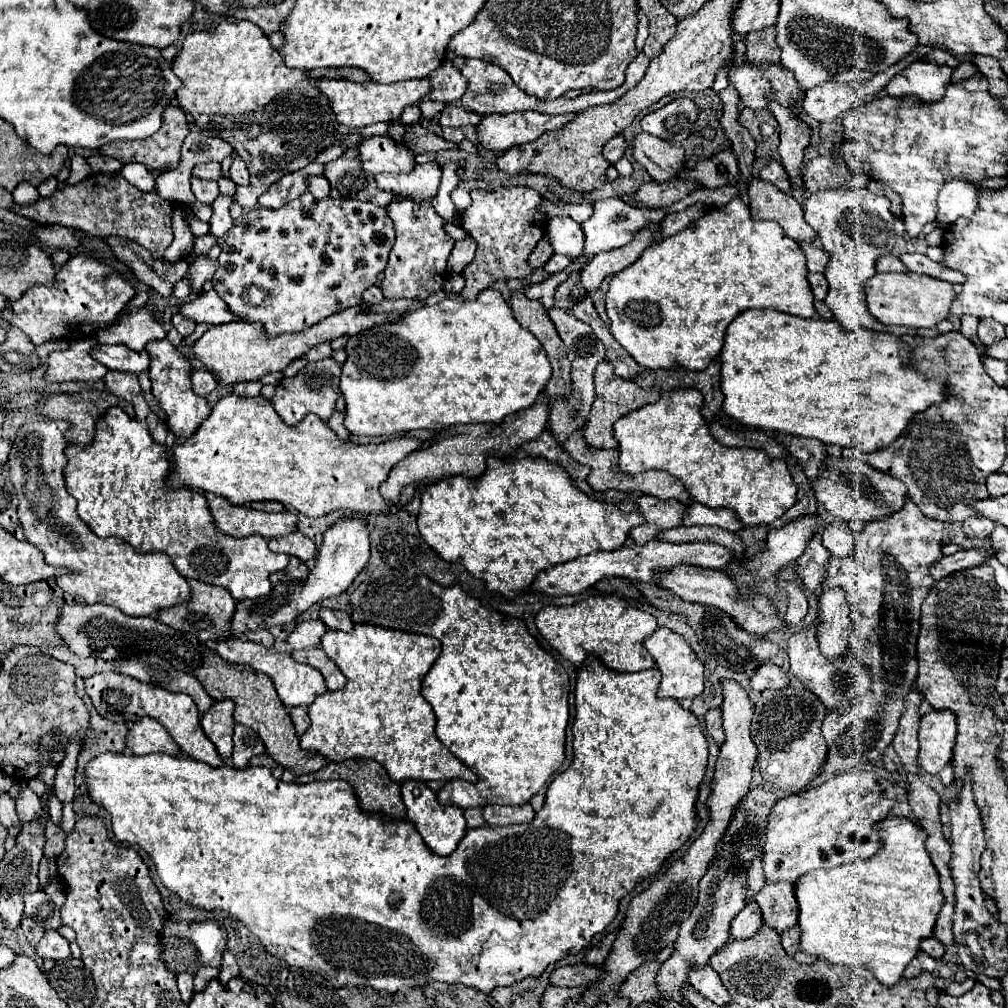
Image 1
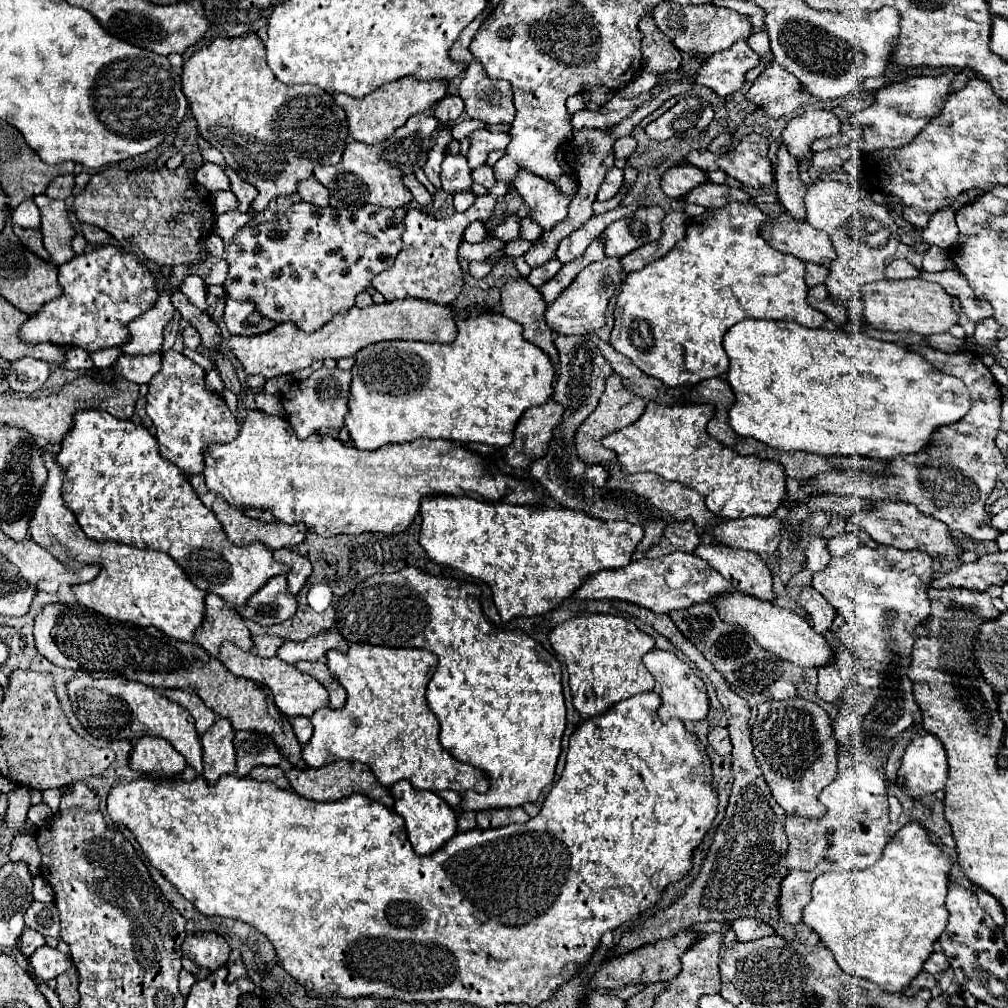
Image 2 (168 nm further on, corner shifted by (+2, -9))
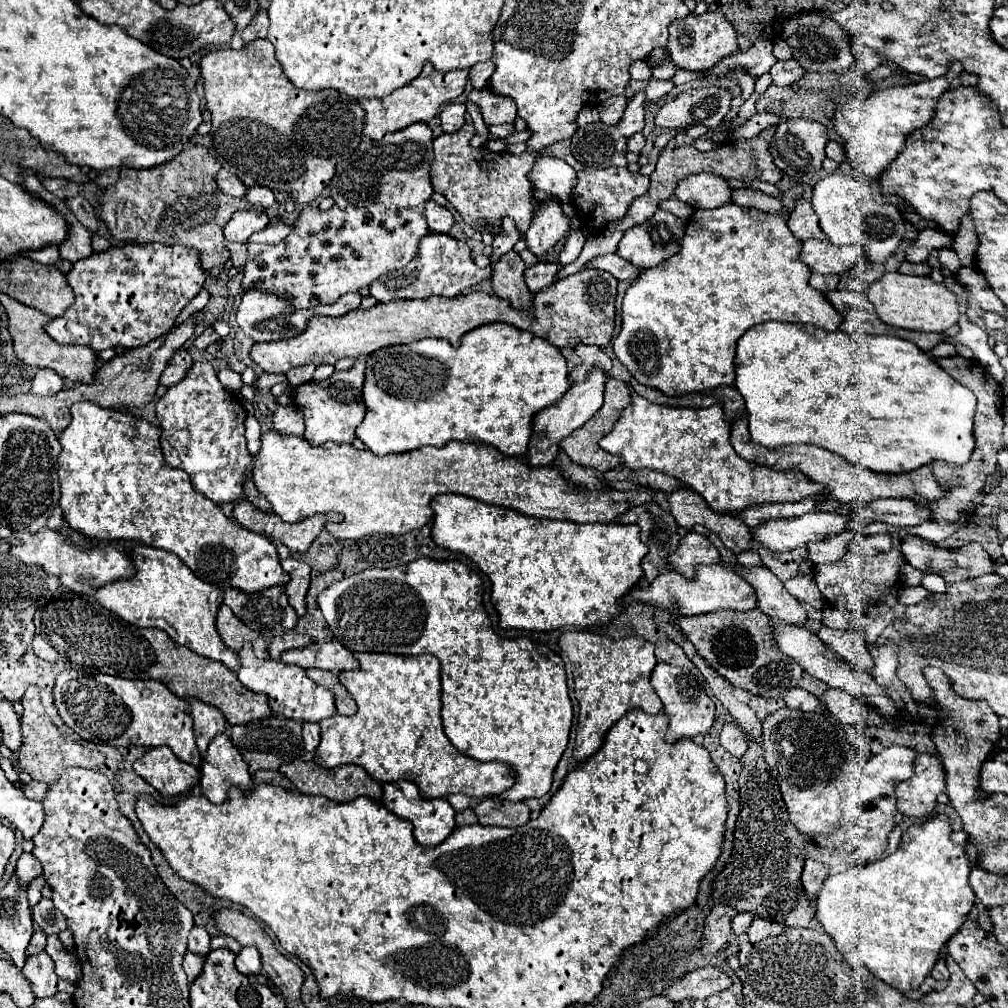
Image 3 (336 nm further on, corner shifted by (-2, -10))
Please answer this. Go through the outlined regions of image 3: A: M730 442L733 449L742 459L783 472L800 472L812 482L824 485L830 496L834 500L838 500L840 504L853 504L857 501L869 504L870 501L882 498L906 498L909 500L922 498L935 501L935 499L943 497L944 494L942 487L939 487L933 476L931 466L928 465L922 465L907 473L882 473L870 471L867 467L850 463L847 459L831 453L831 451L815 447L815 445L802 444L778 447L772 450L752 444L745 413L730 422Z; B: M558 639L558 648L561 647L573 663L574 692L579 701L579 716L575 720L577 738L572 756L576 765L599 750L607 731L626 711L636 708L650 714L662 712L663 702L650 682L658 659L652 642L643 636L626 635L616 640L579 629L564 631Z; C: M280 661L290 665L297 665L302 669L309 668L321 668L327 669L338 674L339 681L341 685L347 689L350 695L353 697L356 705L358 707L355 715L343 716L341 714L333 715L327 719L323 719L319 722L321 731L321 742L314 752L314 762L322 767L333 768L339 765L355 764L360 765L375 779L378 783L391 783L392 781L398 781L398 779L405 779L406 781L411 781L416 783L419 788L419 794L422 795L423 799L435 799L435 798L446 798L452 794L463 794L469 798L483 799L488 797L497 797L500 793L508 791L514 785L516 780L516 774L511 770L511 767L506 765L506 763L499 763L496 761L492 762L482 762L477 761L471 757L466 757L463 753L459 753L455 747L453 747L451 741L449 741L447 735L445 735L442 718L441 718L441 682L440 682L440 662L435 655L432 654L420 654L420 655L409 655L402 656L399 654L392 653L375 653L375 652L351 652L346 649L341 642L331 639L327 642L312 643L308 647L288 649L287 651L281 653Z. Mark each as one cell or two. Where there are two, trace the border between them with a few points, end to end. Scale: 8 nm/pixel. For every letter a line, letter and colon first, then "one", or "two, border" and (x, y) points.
A: one
B: one
C: two, border (354, 652), (358, 667), (356, 669), (340, 670), (337, 673)

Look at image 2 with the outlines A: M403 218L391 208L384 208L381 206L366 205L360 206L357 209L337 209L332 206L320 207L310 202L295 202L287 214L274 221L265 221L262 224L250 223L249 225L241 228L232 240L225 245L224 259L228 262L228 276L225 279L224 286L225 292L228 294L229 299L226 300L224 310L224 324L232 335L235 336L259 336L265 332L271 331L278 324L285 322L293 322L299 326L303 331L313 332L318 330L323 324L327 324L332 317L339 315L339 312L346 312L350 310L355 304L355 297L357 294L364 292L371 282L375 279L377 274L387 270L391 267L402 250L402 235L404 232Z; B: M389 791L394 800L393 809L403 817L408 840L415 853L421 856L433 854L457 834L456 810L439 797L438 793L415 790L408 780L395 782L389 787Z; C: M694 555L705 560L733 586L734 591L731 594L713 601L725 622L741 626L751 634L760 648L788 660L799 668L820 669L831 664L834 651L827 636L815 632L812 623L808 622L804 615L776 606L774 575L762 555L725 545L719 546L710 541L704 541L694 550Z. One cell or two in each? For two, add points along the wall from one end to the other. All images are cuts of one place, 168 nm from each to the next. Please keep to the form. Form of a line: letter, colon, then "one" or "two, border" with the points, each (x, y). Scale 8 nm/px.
A: two, border (229, 298), (249, 299), (260, 314), (278, 323)
B: one
C: two, border (734, 591), (755, 596), (775, 603)

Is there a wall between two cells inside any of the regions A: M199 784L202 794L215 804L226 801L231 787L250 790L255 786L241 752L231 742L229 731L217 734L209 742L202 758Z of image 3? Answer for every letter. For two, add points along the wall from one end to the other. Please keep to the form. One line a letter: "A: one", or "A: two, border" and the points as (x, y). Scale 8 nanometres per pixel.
A: one

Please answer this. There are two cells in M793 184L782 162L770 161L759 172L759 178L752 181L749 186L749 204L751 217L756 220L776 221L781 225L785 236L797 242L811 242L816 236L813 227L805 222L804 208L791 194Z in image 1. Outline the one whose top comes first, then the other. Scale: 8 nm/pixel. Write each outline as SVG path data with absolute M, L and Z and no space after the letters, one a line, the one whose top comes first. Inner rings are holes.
M770 161L759 172L761 180L770 181L785 193L791 194L793 184L782 162Z
M754 178L748 195L753 219L776 221L785 236L797 242L811 242L817 236L813 227L805 222L804 208L792 194L783 192L770 181Z

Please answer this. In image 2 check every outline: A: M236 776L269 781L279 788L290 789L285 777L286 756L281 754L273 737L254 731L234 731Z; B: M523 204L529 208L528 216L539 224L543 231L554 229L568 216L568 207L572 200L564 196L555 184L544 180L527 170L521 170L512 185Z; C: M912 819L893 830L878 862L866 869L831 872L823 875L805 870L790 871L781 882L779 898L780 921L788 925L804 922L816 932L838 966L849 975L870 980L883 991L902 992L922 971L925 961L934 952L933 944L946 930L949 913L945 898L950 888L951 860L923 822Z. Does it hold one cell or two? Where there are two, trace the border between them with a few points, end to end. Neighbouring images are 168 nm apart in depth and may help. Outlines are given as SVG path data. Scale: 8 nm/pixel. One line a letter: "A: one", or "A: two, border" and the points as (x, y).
A: two, border (284, 768), (276, 765), (260, 764), (256, 765), (247, 774), (248, 776)
B: one
C: two, border (818, 875), (810, 887), (810, 899), (802, 910), (802, 921)

